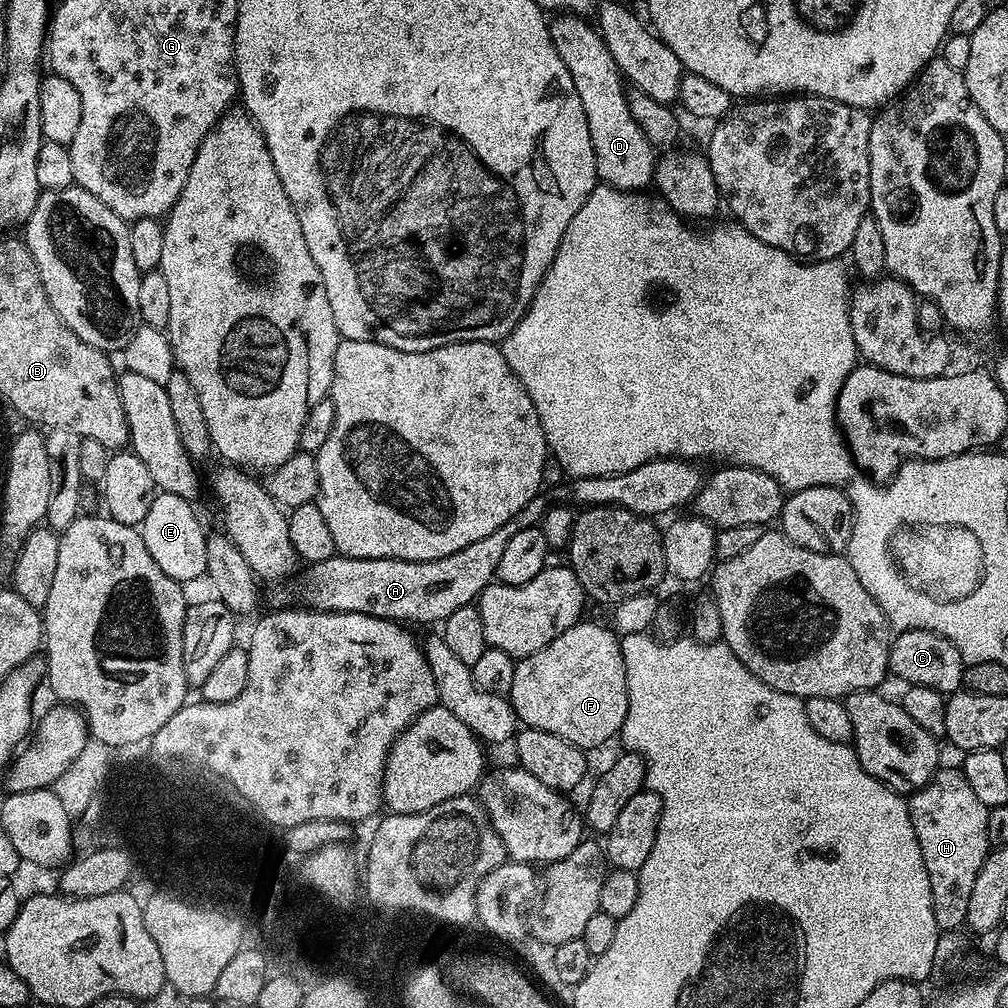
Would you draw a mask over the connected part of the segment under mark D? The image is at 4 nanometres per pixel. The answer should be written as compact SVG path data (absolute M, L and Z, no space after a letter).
M557 15L550 27L554 50L558 50L558 58L566 62L574 90L578 90L578 98L582 98L582 110L586 110L586 126L590 126L597 177L607 187L639 193L647 184L649 187L653 183L658 152L630 114L626 82L610 50L606 50L606 42L601 38L595 23L582 16Z

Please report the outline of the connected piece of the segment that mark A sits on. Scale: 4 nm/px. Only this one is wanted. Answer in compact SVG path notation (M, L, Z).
M543 499L531 500L526 507L518 510L494 534L486 534L474 546L466 546L466 550L458 550L458 554L450 554L437 560L395 560L394 558L350 558L339 554L326 558L322 562L311 565L307 569L304 581L300 584L300 592L304 595L303 603L317 612L353 612L366 614L379 620L394 620L412 624L432 624L443 622L454 610L473 603L480 591L496 580L498 562L502 558L502 550L506 550L506 542L518 534L518 530L534 528L543 520L546 504Z

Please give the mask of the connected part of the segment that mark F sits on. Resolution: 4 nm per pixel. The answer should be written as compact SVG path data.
M581 619L579 624L570 626L570 630L562 630L562 634L542 646L542 650L519 657L510 693L512 708L521 725L546 730L546 734L558 734L558 738L585 750L596 748L607 740L615 741L626 722L628 709L626 662L620 649L621 637L607 623L595 624L588 619Z

